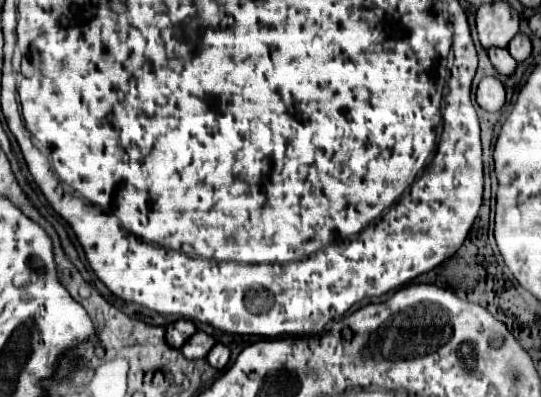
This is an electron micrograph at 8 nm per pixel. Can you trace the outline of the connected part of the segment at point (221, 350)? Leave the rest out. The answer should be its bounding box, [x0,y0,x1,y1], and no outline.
[206,344,230,370]

